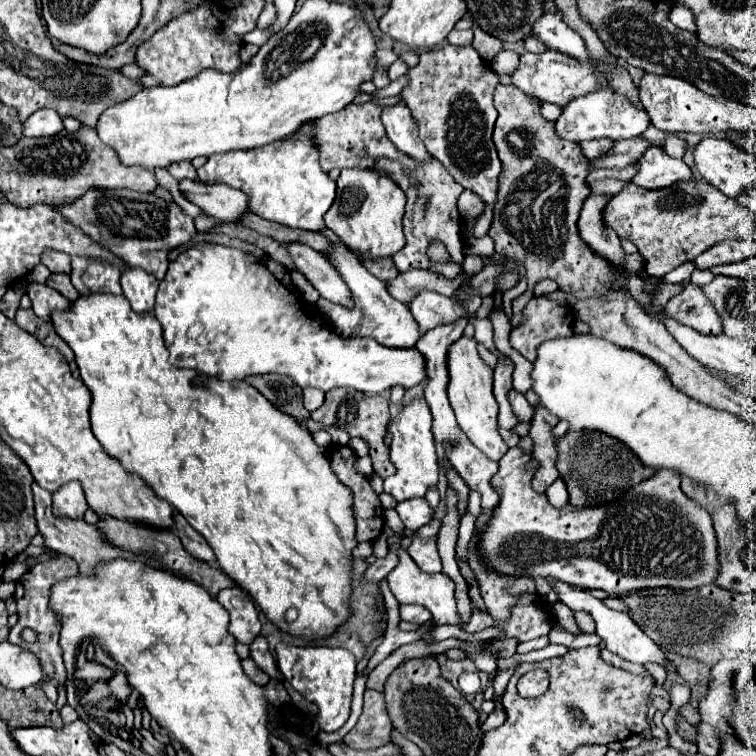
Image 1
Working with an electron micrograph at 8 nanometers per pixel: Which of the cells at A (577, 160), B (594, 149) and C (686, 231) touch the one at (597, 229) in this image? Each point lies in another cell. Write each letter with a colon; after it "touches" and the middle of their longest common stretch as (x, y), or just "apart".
A: touches (586, 243)
B: apart
C: touches (604, 224)

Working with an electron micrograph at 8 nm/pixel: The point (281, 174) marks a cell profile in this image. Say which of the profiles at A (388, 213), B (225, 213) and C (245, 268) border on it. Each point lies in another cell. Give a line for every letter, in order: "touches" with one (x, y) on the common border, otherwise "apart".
A: touches (331, 205)
B: touches (232, 187)
C: apart

